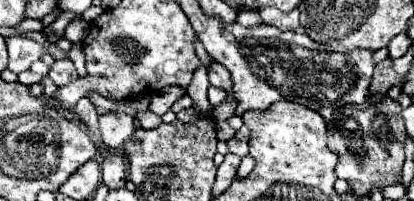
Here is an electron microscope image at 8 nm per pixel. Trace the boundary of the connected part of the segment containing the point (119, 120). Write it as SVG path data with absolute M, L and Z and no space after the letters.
M102 114L100 116L100 134L102 134L102 142L110 148L118 148L122 146L136 130L134 126L134 118L128 114Z

